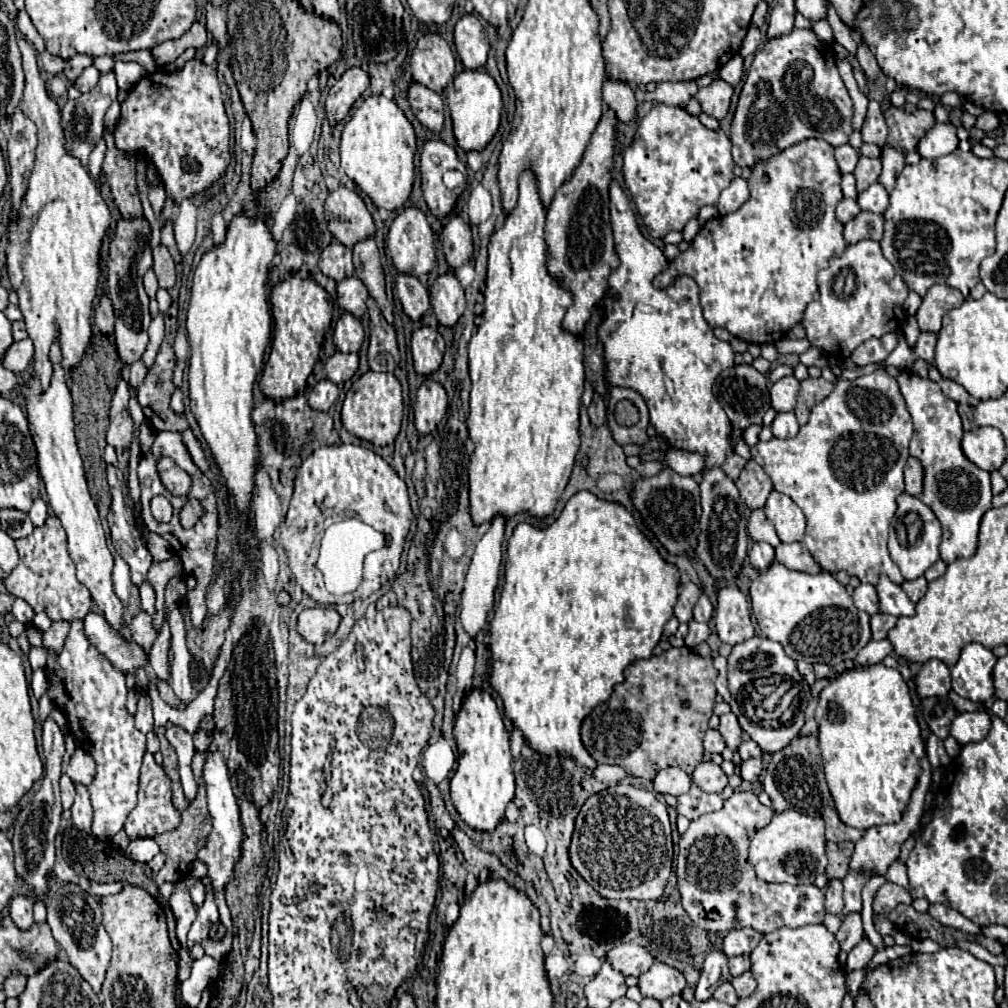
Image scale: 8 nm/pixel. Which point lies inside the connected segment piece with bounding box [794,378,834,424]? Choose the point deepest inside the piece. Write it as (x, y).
(813, 390)

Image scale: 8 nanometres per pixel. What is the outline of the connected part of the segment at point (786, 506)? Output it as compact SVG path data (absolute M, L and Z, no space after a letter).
M774 490L766 500L764 512L768 520L774 524L782 542L800 542L804 538L804 514L788 496Z

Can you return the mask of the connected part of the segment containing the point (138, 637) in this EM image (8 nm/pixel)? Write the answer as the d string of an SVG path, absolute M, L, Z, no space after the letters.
M140 612L132 622L130 622L130 632L132 632L132 640L138 642L140 646L144 646L146 650L150 650L150 646L156 640L156 630L152 626L152 618L146 612Z

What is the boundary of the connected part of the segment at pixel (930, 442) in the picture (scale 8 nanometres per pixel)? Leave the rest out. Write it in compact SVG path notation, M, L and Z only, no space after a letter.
M902 370L896 378L900 392L906 398L908 412L914 422L914 436L910 442L910 456L918 458L924 468L924 490L920 500L932 508L942 524L940 558L952 564L958 558L970 558L978 544L978 524L986 510L992 508L990 472L978 470L960 448L962 420L956 410L956 402L942 394L940 386L928 378L920 378L910 370Z

